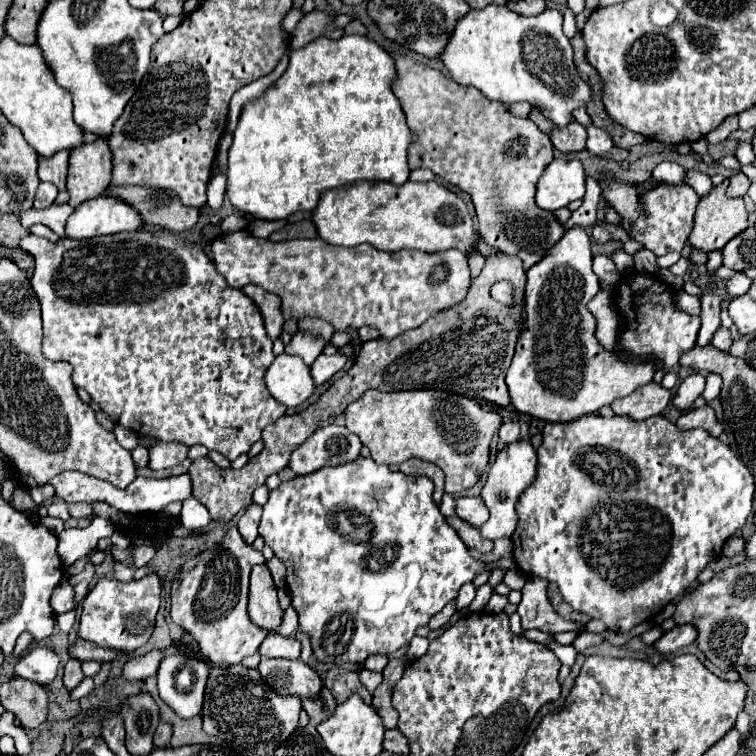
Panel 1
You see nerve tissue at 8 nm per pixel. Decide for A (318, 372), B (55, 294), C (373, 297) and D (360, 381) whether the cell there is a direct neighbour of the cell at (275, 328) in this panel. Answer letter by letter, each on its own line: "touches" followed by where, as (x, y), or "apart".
A: apart
B: touches (260, 313)
C: touches (270, 293)
D: apart

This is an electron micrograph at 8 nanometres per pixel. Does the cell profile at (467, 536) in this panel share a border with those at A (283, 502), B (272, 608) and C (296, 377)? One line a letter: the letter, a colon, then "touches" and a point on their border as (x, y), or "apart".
A: touches (457, 534)
B: apart
C: apart

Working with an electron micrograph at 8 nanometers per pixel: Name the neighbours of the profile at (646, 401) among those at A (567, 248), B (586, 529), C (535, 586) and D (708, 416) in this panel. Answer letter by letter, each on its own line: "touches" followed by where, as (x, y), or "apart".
A: touches (632, 392)
B: touches (637, 419)
C: apart
D: apart

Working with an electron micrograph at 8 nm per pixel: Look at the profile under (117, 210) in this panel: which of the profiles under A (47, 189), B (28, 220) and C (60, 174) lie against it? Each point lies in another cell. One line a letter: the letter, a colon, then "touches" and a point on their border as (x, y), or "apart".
A: apart
B: touches (67, 222)
C: apart

